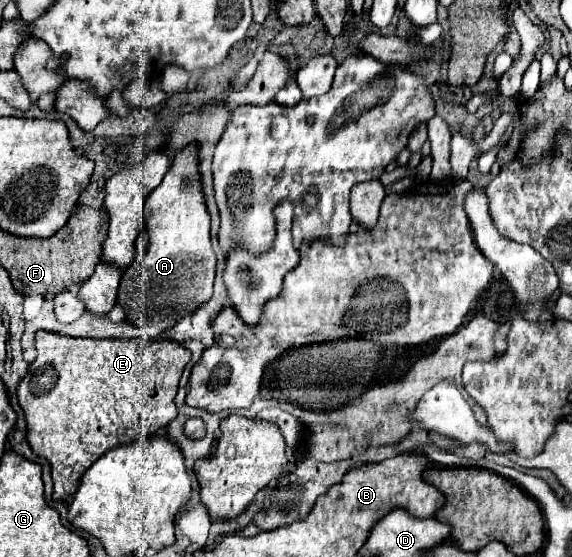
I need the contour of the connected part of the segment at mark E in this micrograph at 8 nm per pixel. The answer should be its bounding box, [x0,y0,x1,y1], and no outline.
[17,331,191,501]

